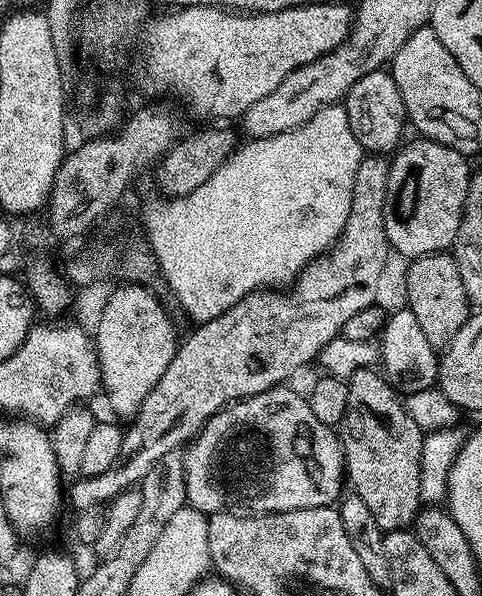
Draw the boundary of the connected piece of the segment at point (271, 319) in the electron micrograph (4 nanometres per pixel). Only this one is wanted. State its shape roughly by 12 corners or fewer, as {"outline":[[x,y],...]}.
{"outline":[[363,156],[338,242],[185,334],[69,486],[106,507],[214,414],[286,385],[375,304],[390,161]]}

